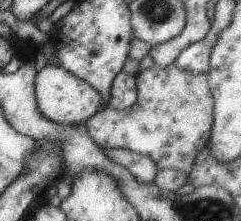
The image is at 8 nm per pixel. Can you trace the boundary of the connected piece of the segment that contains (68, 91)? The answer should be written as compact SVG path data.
M46 65L39 73L36 73L35 95L39 111L47 119L62 126L83 125L100 110L101 101L103 101L96 87L56 65Z

